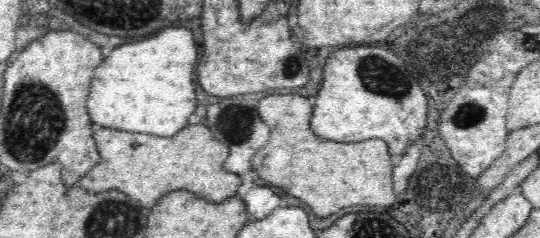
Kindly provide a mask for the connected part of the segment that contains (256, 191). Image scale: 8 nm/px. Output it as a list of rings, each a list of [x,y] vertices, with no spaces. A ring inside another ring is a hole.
[[[256,183],[248,190],[244,188],[241,192],[241,198],[246,203],[246,212],[251,220],[262,220],[273,210],[284,205],[280,196],[272,192],[269,186]]]

